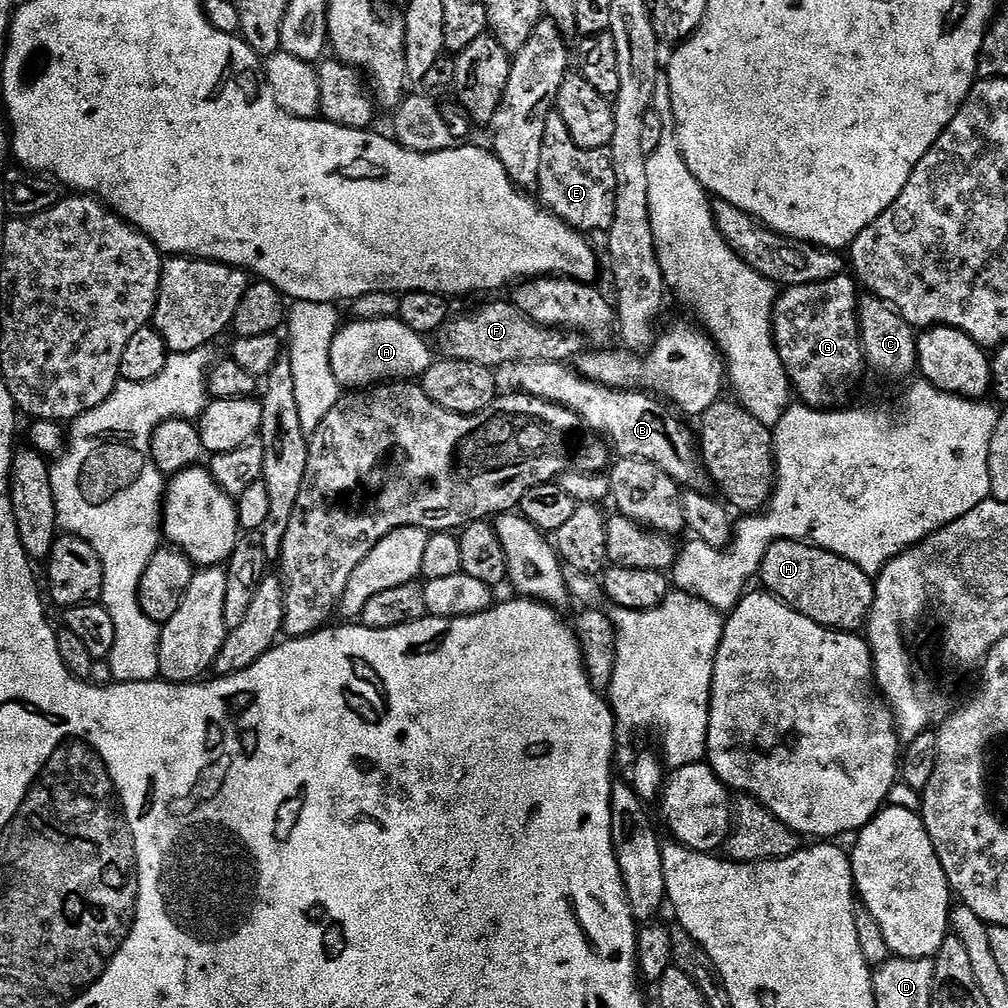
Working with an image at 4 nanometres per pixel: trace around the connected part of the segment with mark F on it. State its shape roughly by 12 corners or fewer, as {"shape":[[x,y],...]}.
{"shape":[[484,304],[438,333],[449,360],[500,370],[572,362],[585,337],[516,304]]}

